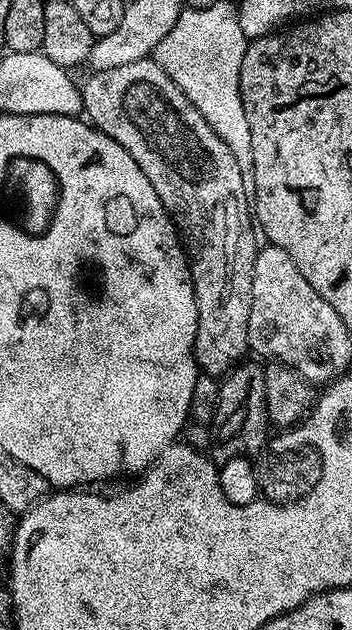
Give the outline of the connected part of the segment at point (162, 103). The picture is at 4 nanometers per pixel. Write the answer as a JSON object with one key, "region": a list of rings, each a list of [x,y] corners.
{"region":[[[155,60],[125,63],[125,67],[109,67],[109,71],[92,72],[90,76],[81,85],[86,120],[109,135],[109,139],[121,143],[121,147],[133,155],[133,163],[145,171],[145,179],[153,183],[157,199],[161,199],[165,211],[181,234],[181,244],[189,258],[197,299],[195,363],[206,376],[222,378],[249,353],[247,328],[257,252],[257,229],[249,212],[249,189],[241,175],[241,167],[237,167],[233,151],[229,151],[229,147],[217,139],[217,131],[213,131],[213,127],[201,119],[201,111],[197,111],[197,107],[185,99],[181,87],[177,87],[177,83],[165,75]]]}

